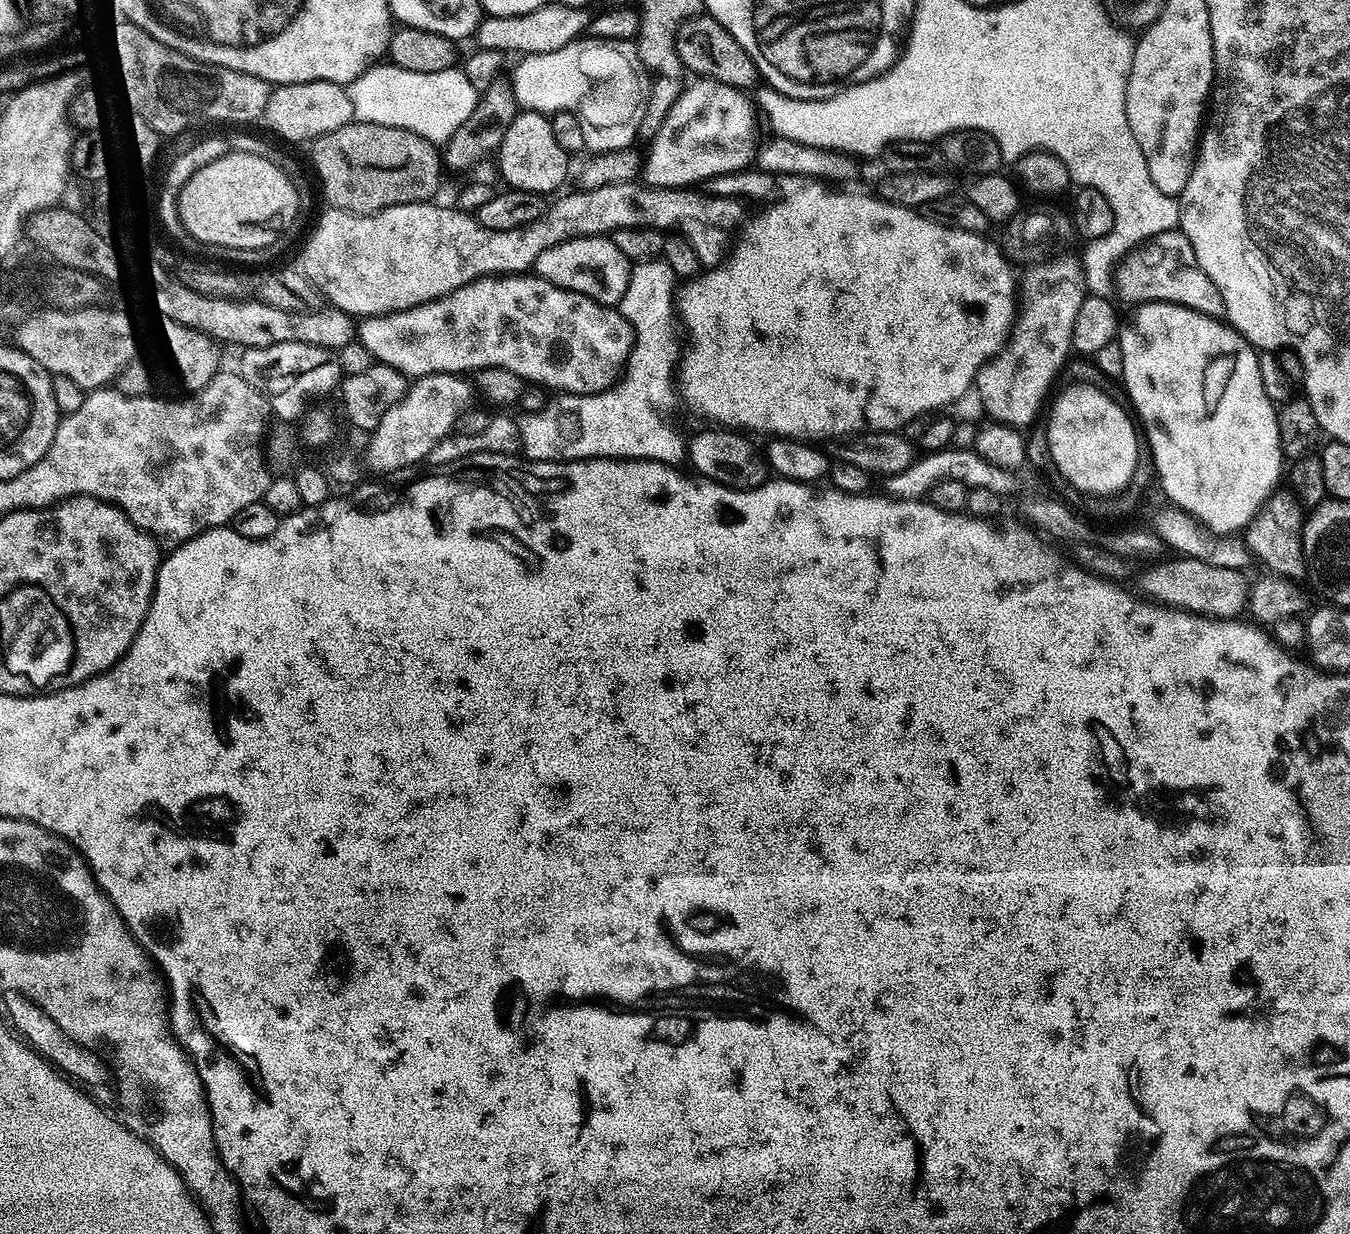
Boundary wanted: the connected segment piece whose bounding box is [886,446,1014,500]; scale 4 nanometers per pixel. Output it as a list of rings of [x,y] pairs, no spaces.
[[[943,448],[940,451],[929,451],[927,454],[917,455],[906,470],[887,477],[887,495],[897,500],[918,500],[927,497],[929,490],[938,482],[962,482],[967,488],[985,488],[1001,494],[1008,494],[1012,488],[1013,473],[1002,470],[986,458],[982,458],[973,449]]]

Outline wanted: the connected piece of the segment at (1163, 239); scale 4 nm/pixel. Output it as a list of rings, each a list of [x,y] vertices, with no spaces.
[[[1178,228],[1162,232],[1129,253],[1124,265],[1115,271],[1115,293],[1130,306],[1166,301],[1215,319],[1221,319],[1225,312],[1217,286],[1198,266],[1190,240]]]

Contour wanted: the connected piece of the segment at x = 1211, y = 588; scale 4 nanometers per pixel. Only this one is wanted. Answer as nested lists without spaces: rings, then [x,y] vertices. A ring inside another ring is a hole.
[[[1165,559],[1145,567],[1148,569],[1136,580],[1141,597],[1166,608],[1178,608],[1181,612],[1206,616],[1210,620],[1234,620],[1245,611],[1250,580],[1244,577],[1243,571],[1210,566],[1201,560],[1174,559],[1176,560]]]

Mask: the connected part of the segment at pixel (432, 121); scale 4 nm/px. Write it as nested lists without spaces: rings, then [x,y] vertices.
[[[380,62],[347,85],[347,90],[359,121],[405,128],[437,146],[447,142],[454,130],[470,118],[478,101],[476,87],[456,66],[437,73],[415,73],[391,62]]]

